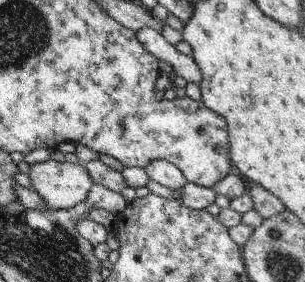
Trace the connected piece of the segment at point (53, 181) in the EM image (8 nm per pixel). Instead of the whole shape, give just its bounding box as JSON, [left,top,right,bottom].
[30,160,94,210]

